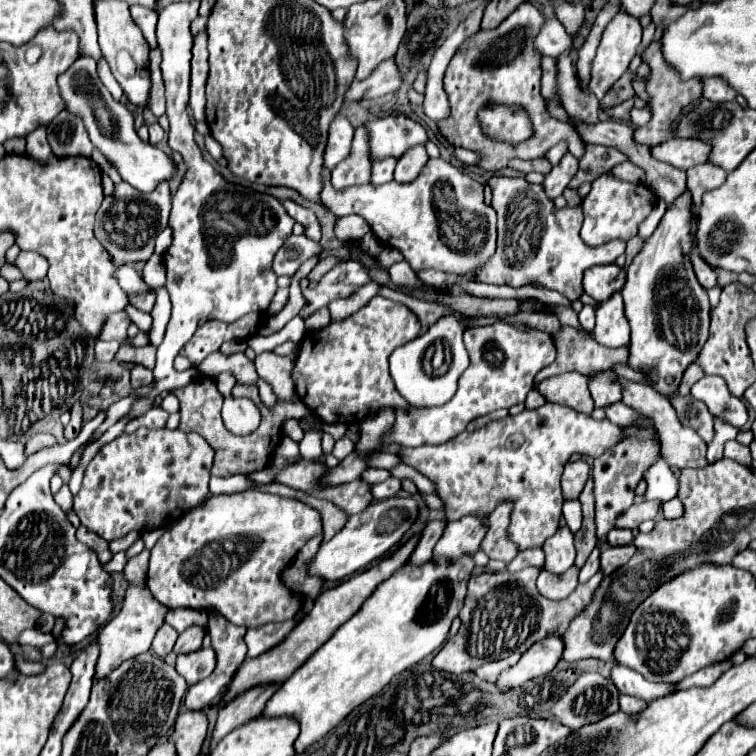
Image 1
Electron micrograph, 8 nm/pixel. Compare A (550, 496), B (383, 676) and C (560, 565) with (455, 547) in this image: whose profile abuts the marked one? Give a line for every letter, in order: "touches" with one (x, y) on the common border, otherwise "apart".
A: touches (466, 515)
B: touches (453, 560)
C: apart

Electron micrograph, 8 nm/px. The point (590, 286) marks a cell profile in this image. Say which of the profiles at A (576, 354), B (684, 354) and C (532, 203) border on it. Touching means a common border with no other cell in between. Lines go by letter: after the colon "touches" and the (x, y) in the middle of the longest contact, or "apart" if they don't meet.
A: apart
B: touches (624, 281)
C: touches (590, 267)

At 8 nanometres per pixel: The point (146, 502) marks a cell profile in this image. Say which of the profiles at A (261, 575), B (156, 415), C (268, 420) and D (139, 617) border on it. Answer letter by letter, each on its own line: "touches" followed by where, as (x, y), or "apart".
A: touches (189, 510)
B: touches (145, 427)
C: touches (213, 449)
D: apart

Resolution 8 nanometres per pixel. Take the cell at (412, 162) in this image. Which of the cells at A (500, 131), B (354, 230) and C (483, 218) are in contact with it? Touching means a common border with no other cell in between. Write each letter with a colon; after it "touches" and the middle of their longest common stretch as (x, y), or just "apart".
A: apart
B: apart
C: touches (415, 178)

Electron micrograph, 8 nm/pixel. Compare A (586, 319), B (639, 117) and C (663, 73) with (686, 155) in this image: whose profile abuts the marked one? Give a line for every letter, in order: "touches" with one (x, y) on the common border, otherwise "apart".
A: apart
B: apart
C: touches (661, 142)

